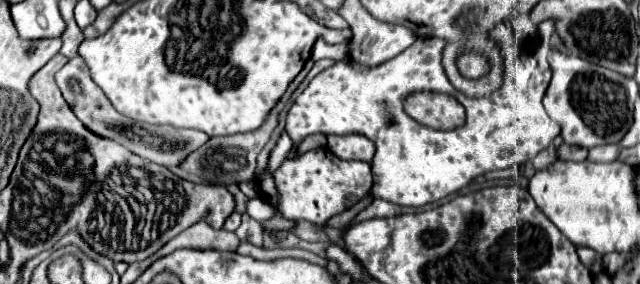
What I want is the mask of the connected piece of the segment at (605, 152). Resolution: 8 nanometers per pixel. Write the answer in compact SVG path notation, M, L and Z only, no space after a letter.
M600 145L600 147L592 147L588 151L588 161L598 161L598 163L608 163L608 161L616 161L620 147L618 145Z

